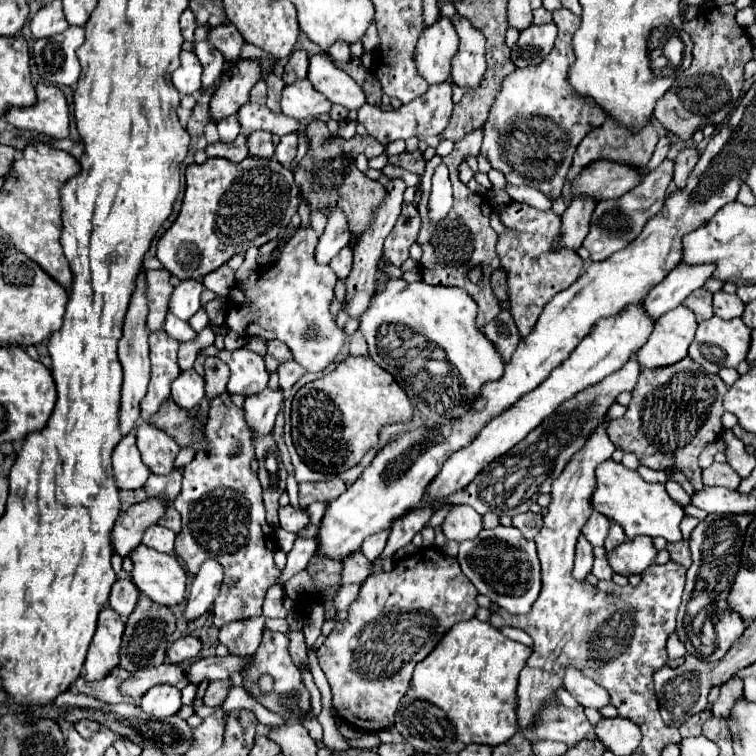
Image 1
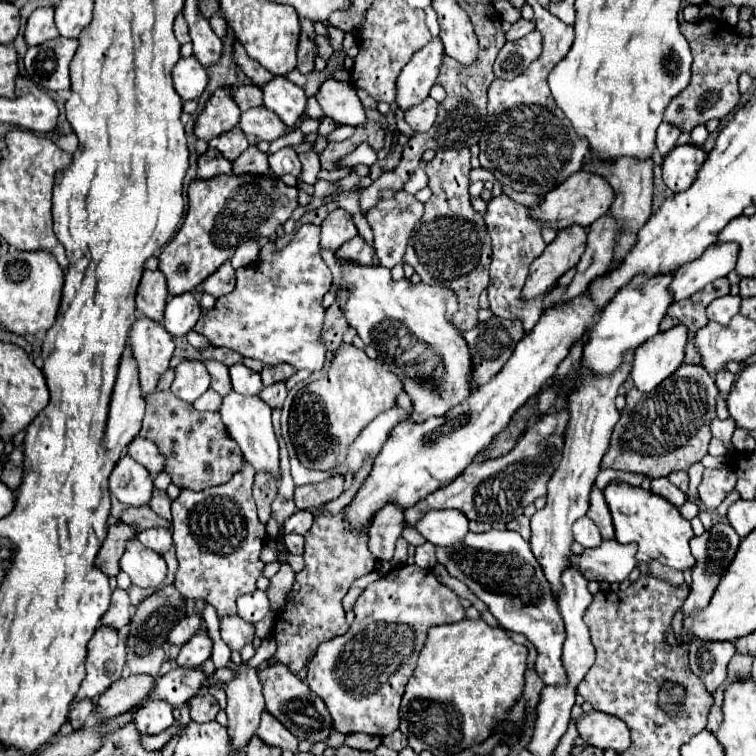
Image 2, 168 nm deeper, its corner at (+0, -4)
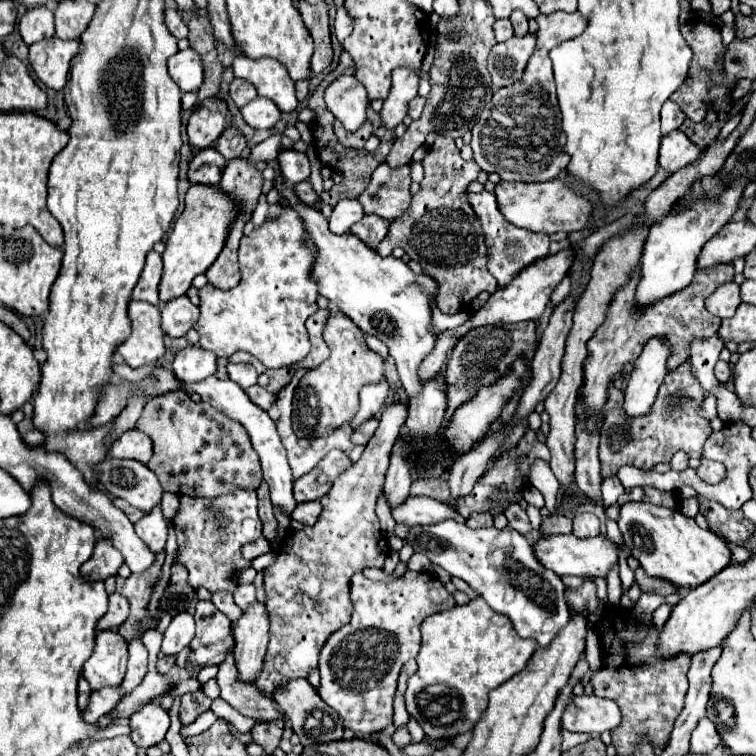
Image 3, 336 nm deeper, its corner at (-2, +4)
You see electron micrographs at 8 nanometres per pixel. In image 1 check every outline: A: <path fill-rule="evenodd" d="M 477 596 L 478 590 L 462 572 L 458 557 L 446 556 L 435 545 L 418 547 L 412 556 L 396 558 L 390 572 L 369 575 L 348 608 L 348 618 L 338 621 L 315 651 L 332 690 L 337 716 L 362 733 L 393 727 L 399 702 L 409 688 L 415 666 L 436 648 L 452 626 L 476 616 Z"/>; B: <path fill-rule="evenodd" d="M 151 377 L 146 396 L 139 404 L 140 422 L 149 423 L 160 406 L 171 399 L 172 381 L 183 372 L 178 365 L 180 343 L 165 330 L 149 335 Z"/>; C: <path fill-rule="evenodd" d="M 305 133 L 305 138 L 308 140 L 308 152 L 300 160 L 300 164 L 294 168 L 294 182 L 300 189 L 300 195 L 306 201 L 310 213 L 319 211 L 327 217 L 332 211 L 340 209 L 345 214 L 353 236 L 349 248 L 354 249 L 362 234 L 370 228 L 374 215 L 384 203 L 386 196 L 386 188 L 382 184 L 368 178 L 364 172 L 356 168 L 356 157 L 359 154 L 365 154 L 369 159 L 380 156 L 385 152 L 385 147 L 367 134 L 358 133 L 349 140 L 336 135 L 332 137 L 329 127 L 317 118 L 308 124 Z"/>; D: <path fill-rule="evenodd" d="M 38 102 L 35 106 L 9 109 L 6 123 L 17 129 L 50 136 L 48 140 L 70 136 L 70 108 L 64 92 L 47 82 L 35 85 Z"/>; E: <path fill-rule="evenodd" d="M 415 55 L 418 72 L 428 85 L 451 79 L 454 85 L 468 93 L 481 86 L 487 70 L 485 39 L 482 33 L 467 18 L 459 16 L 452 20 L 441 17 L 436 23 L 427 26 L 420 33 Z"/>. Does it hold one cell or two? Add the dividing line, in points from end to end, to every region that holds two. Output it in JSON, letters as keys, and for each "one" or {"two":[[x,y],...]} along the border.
{"A":"one","B":"one","C":"one","D":"one","E":{"two":[[451,20],[458,38],[457,51],[451,61],[451,78]]}}

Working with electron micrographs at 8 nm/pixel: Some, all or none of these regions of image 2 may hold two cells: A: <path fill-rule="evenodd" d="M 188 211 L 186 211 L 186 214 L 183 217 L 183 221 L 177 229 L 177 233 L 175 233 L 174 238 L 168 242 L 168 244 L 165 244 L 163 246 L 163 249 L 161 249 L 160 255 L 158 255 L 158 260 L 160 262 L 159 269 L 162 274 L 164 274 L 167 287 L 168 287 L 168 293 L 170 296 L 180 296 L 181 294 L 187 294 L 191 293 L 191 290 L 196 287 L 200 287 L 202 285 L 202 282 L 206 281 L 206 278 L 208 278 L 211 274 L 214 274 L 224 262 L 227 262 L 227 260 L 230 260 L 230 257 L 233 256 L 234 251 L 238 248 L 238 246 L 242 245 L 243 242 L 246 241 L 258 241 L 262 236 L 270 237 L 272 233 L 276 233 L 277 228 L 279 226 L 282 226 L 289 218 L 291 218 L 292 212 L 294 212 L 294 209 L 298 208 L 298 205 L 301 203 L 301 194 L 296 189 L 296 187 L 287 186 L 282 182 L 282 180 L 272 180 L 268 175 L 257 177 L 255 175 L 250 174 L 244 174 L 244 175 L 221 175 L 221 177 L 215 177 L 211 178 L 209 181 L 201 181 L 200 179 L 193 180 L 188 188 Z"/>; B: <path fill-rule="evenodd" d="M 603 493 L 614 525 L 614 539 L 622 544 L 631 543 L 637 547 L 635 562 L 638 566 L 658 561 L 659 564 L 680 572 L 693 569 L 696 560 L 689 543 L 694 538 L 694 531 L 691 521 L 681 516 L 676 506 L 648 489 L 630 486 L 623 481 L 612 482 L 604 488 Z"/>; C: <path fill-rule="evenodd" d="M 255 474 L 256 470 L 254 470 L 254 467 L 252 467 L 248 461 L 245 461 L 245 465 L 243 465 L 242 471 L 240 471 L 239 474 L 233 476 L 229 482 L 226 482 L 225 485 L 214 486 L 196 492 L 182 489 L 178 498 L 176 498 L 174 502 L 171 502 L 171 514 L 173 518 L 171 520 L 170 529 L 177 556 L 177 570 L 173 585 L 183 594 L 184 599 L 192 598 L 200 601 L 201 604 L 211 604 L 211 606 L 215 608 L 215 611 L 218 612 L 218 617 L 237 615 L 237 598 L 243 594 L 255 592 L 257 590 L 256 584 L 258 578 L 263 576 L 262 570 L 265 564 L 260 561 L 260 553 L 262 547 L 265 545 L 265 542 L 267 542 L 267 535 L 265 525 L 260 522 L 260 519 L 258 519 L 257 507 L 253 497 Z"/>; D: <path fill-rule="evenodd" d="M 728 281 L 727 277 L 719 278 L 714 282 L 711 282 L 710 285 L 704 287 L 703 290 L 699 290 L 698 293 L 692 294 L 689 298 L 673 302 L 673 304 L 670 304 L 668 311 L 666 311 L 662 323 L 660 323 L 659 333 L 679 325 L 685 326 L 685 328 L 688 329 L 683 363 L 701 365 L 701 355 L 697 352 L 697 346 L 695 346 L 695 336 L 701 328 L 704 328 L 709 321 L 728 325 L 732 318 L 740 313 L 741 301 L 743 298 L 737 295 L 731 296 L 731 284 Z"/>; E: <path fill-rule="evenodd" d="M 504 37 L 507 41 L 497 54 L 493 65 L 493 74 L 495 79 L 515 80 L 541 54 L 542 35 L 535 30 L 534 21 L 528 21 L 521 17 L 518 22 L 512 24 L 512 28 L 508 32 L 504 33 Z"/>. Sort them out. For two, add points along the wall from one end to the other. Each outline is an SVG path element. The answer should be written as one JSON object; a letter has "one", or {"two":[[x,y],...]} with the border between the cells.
{"A":"one","B":"one","C":"one","D":{"two":[[729,294],[716,297],[706,307],[706,317],[709,320]]},"E":{"two":[[534,30],[532,29],[516,40],[507,41]]}}

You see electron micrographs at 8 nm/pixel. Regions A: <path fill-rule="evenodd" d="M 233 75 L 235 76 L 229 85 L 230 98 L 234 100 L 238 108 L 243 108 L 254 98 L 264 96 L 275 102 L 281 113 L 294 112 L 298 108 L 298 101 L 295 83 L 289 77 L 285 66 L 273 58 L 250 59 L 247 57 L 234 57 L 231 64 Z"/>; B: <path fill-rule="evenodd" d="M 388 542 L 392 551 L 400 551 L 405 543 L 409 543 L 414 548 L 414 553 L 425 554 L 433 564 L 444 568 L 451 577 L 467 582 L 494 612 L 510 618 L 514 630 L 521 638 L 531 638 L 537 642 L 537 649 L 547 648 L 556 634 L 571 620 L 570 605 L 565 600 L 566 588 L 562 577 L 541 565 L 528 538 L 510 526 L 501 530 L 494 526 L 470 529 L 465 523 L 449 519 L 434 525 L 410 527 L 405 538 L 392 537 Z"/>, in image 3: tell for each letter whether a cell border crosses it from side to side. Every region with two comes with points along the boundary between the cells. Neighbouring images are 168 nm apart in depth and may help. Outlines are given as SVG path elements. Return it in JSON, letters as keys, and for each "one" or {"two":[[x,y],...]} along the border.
{"A":{"two":[[234,77],[247,80],[258,94]]},"B":"one"}

